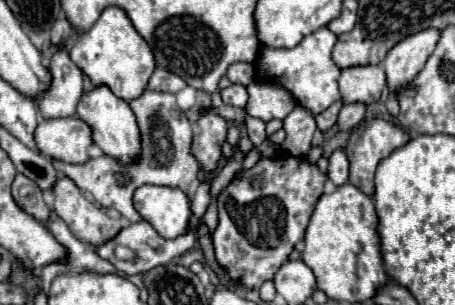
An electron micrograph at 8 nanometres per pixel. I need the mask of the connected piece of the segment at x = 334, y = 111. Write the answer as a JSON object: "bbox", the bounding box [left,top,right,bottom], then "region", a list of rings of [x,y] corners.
{"bbox":[316,101,342,131],"region":[[[338,101],[338,103],[332,103],[332,105],[330,105],[326,111],[318,113],[318,115],[316,115],[318,129],[326,131],[328,127],[332,127],[332,125],[336,123],[336,117],[338,117],[338,111],[340,111],[340,107],[342,107],[342,101]]]}

